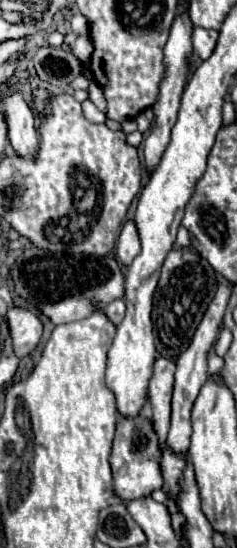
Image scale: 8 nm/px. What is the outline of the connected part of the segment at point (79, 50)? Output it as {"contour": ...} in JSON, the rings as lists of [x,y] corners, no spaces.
{"contour":[[[79,36],[73,44],[71,44],[71,52],[75,54],[75,58],[79,58],[81,62],[87,62],[91,58],[91,40],[89,36]]]}

